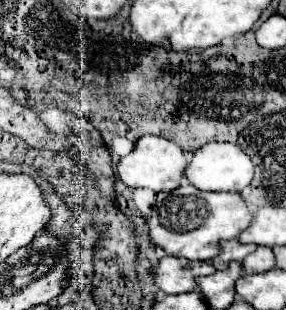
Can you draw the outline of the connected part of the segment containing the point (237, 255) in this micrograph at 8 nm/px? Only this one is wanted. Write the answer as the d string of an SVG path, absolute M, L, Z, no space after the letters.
M231 239L231 241L223 241L223 251L221 255L217 255L217 259L213 259L213 265L217 269L227 269L227 265L231 261L243 261L249 253L253 253L257 249L257 245L243 245L239 243L237 239Z

